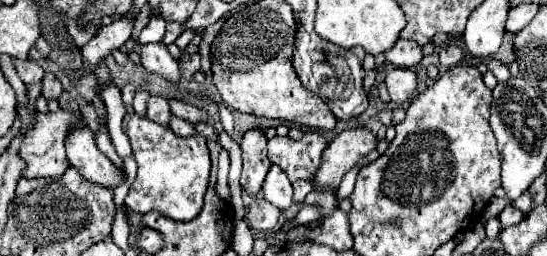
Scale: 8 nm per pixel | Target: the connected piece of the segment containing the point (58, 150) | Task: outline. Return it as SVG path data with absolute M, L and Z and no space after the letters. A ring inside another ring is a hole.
M59 109L55 113L41 113L35 117L35 125L25 131L25 137L19 147L19 157L25 161L25 169L21 171L23 177L35 179L35 177L57 177L63 175L63 171L69 167L69 161L65 161L65 135L73 127L73 123L79 119L77 113Z

